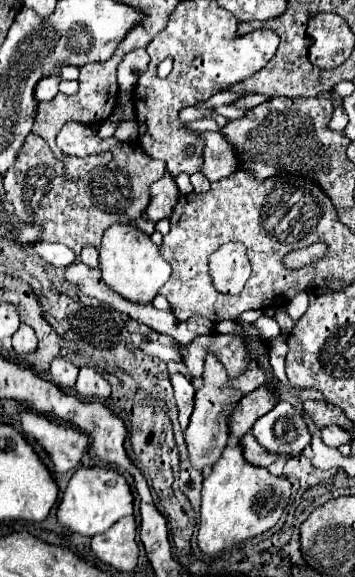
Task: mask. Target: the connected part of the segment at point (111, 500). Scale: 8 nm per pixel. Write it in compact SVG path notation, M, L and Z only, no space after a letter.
M79 468L73 472L63 500L57 508L57 520L61 526L83 536L95 536L107 532L119 518L133 514L133 496L127 480L111 468Z

